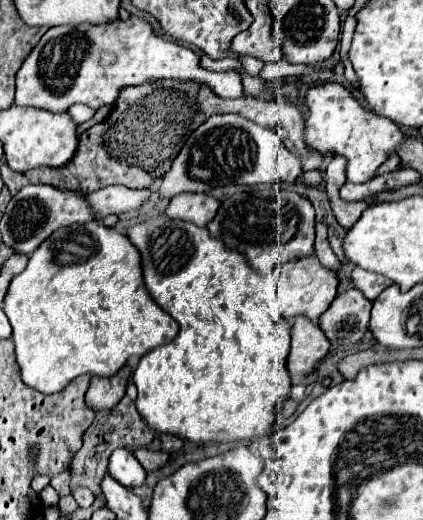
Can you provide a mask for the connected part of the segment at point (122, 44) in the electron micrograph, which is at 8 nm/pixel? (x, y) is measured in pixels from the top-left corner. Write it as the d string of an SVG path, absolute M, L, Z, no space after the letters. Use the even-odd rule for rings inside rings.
M130 16L126 22L104 22L104 26L54 26L50 28L36 48L30 52L30 56L24 60L22 68L16 74L16 102L18 106L34 106L44 108L48 112L66 112L70 104L86 104L90 108L100 108L104 104L112 104L118 96L118 90L124 86L144 84L150 80L162 80L162 78L180 78L180 80L196 80L206 86L210 86L220 98L240 98L244 94L242 76L236 70L226 72L212 72L200 66L200 54L174 42L164 40L154 34L152 24L146 22L140 16Z

